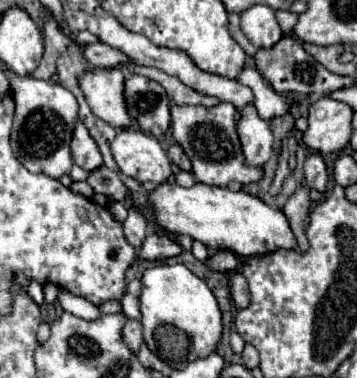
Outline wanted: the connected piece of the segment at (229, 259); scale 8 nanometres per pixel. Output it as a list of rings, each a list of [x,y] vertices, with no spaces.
[[[219,250],[219,252],[213,252],[213,256],[209,256],[209,260],[205,262],[211,270],[217,270],[217,272],[233,272],[237,270],[237,256],[229,250]]]

